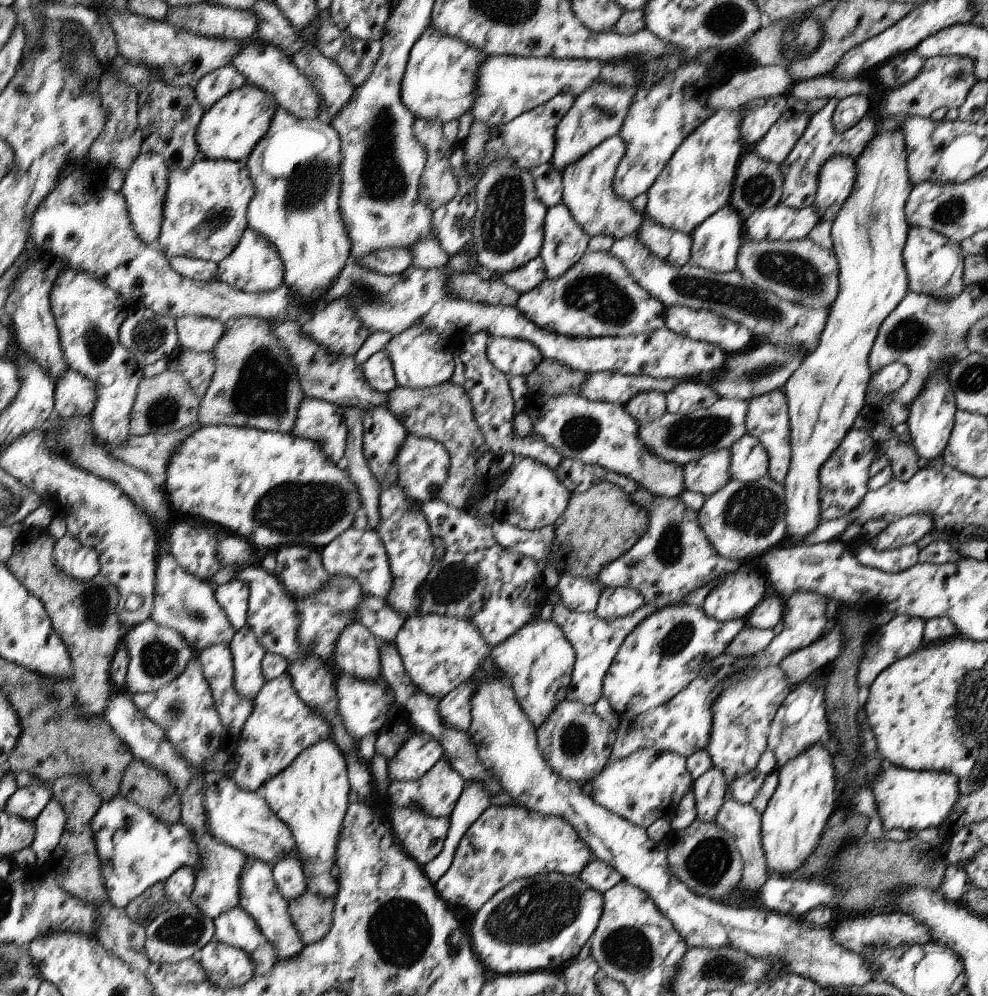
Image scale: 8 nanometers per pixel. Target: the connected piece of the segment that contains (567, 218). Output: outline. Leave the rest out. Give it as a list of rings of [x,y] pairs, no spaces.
[[[562,202],[547,208],[543,224],[539,256],[544,262],[547,279],[552,280],[560,278],[584,256],[590,237]]]

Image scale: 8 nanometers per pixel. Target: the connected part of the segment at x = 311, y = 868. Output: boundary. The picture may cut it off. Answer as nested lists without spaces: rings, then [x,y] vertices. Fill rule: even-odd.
[[[330,738],[316,742],[302,750],[292,764],[280,774],[266,780],[260,789],[272,812],[291,828],[299,848],[303,872],[307,876],[308,890],[324,898],[335,898],[339,894],[336,875],[336,842],[342,830],[344,814],[348,808],[350,785],[348,768],[339,745]]]

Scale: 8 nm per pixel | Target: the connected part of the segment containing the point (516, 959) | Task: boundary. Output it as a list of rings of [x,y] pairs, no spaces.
[[[552,872],[518,879],[496,892],[471,921],[471,946],[486,969],[496,974],[514,974],[548,970],[561,971],[588,947],[588,942],[603,910],[603,895],[590,888],[579,876]]]

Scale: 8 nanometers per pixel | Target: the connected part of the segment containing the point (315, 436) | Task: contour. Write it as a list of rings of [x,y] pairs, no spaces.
[[[306,397],[299,407],[294,436],[312,440],[322,446],[323,451],[338,464],[346,455],[348,440],[347,416],[344,408],[326,399]]]

